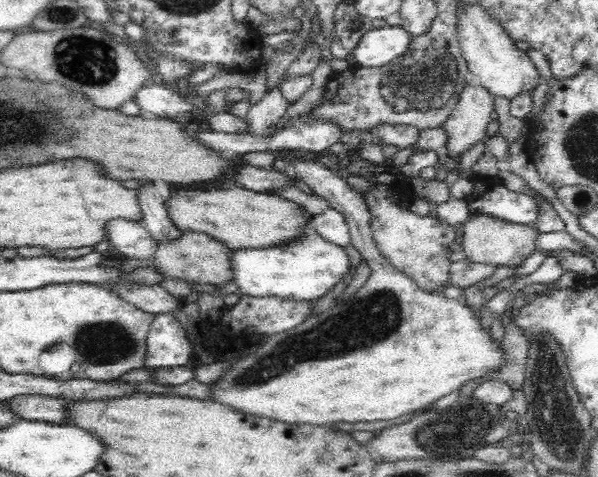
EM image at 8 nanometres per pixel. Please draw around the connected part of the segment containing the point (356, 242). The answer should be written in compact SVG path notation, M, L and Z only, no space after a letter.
M292 160L290 162L291 172L312 191L312 194L322 196L326 199L331 208L342 214L346 220L347 226L351 234L351 245L360 252L361 260L366 262L370 269L370 276L362 281L361 288L350 296L348 299L342 300L337 305L329 306L327 309L310 316L304 322L298 324L286 332L280 332L267 337L256 350L251 353L243 354L241 357L236 356L226 361L227 366L220 373L219 378L207 384L209 388L209 399L218 404L225 404L228 408L237 409L238 412L249 414L250 416L269 417L270 420L282 421L286 424L313 424L314 426L326 426L344 422L344 424L356 424L356 422L378 422L378 420L396 420L402 414L408 412L421 412L422 410L433 407L437 400L442 396L454 392L460 384L484 376L488 370L492 370L498 362L500 362L500 352L498 346L490 344L488 334L480 332L480 328L476 326L476 320L472 316L472 312L468 310L461 302L454 299L440 298L440 296L432 296L428 292L422 292L418 289L418 285L414 284L410 277L402 274L397 268L394 268L388 259L382 255L376 241L373 239L370 230L370 213L365 205L365 199L356 190L348 186L347 182L342 180L334 170L325 167L320 162L312 162L305 160Z

